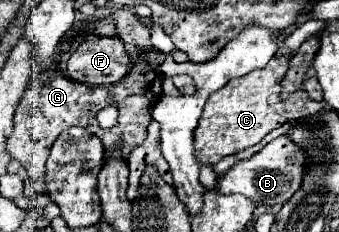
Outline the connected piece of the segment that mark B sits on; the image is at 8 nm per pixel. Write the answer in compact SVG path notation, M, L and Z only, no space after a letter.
M277 137L253 157L243 159L235 163L235 167L231 167L229 171L217 175L215 187L211 191L219 195L241 193L253 199L257 205L265 205L267 211L277 213L281 205L301 187L301 177L303 177L303 157L299 149L289 141L289 137Z

